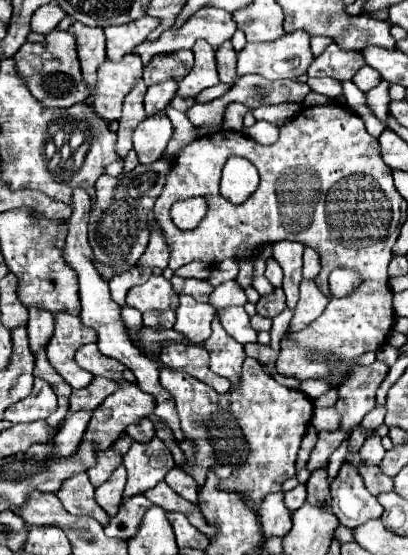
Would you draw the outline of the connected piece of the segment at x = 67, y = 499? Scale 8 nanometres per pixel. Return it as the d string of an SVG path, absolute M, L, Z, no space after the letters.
M77 474L61 484L57 498L61 500L63 508L75 516L91 516L101 522L101 526L109 524L107 512L95 502L93 498L93 484L89 482L87 474Z

